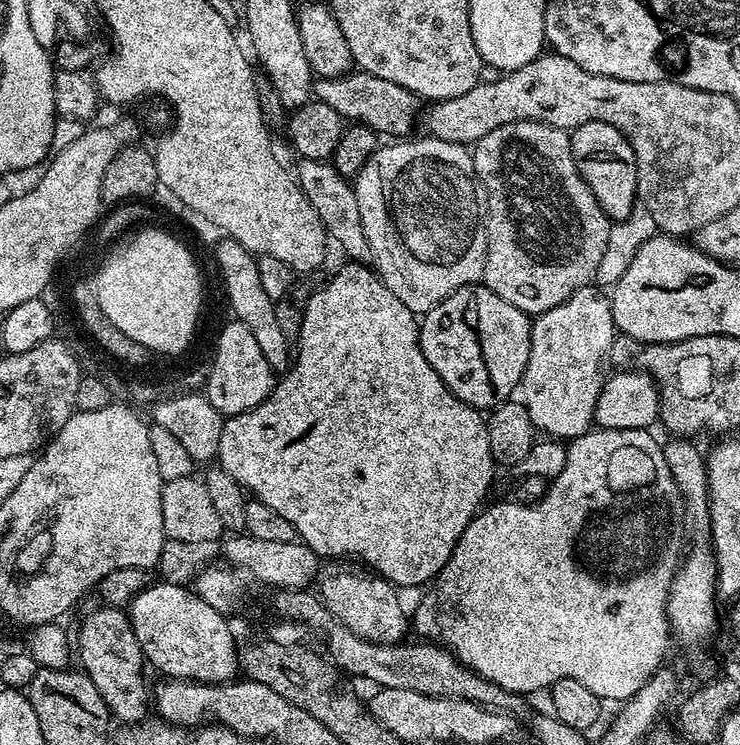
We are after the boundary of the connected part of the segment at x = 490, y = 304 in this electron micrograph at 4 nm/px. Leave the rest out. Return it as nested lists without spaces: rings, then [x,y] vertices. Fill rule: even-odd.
[[[481,282],[462,286],[438,306],[423,313],[418,324],[420,349],[438,378],[462,402],[491,410],[513,399],[530,358],[532,320],[529,313],[510,306]]]

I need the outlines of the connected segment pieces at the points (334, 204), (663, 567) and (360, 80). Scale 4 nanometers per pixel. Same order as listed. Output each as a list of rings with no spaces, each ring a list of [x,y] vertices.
[[[300,160],[294,168],[294,175],[300,188],[306,194],[310,206],[318,214],[324,224],[331,243],[345,252],[349,261],[368,264],[372,258],[370,242],[366,238],[366,230],[362,230],[362,214],[358,214],[358,198],[356,189],[339,170],[327,160]]]
[[[593,427],[590,432],[592,448],[583,448],[580,442],[568,444],[562,477],[564,492],[549,490],[538,503],[521,507],[521,512],[477,512],[476,517],[466,526],[462,538],[458,538],[446,566],[436,577],[436,589],[432,596],[426,597],[424,604],[417,606],[416,616],[414,612],[414,632],[420,635],[417,637],[427,638],[440,647],[447,648],[461,664],[507,692],[529,694],[528,692],[540,692],[543,688],[545,691],[562,678],[574,678],[576,682],[582,682],[582,686],[594,690],[601,702],[623,702],[638,694],[638,690],[642,690],[642,686],[646,686],[649,678],[665,663],[668,636],[670,640],[668,595],[686,551],[684,499],[680,497],[670,466],[666,466],[661,441],[656,441],[652,434],[642,428],[610,430]]]
[[[353,70],[346,76],[338,78],[317,79],[314,84],[315,99],[326,102],[326,106],[338,110],[345,121],[359,122],[373,128],[384,138],[404,138],[409,135],[412,127],[417,127],[421,115],[421,97],[415,96],[410,90],[398,86],[396,82],[386,82],[386,78],[378,78],[378,74],[370,74]]]

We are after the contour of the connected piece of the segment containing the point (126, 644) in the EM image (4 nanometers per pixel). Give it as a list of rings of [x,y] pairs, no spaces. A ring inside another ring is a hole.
[[[96,606],[96,609],[80,624],[80,660],[83,671],[98,686],[98,694],[106,702],[109,713],[121,721],[121,725],[139,724],[150,712],[150,688],[144,685],[144,668],[146,661],[142,654],[142,646],[138,646],[138,638],[134,638],[132,623],[128,620],[127,611],[107,606]]]

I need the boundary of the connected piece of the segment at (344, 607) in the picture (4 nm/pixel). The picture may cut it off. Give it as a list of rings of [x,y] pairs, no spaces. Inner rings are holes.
[[[336,572],[333,576],[321,575],[318,580],[320,602],[328,607],[330,614],[338,618],[358,638],[375,644],[399,644],[410,632],[410,616],[404,613],[401,593],[396,585],[381,580],[375,574],[359,576],[356,572]],[[400,595],[400,596],[399,596]]]

